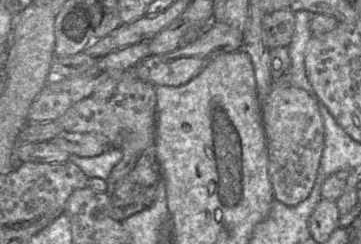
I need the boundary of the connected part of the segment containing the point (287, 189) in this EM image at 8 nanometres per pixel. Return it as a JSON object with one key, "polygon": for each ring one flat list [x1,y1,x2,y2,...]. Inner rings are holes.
{"polygon":[[272,81,271,92,261,106,261,118,274,197,287,206,296,206,313,188,324,148,324,124,318,104,303,89]]}

